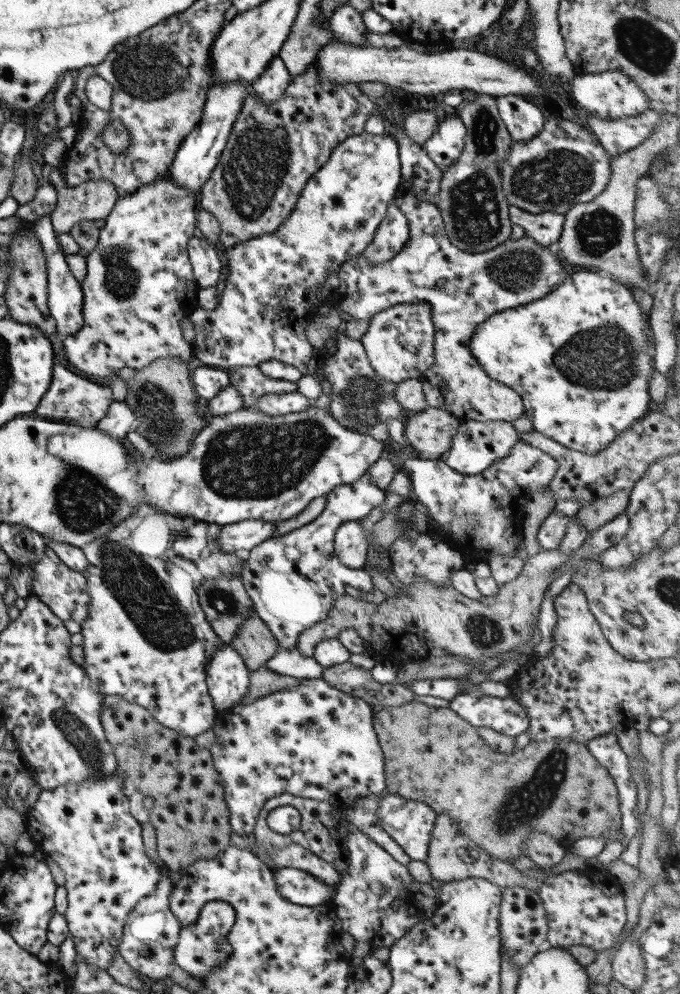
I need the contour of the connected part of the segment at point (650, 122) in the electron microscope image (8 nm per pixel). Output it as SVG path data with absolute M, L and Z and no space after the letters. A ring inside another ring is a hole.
M645 109L635 116L623 116L611 120L587 114L587 122L600 142L601 148L612 157L641 144L660 123L660 116L652 109Z

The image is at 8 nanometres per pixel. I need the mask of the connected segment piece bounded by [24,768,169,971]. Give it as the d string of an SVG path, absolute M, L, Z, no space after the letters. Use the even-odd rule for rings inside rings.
M113 772L101 779L85 779L79 785L65 783L63 787L43 790L29 812L24 815L24 825L31 842L46 859L55 861L63 871L66 890L67 910L63 915L68 934L75 945L76 958L89 966L106 971L113 955L118 952L118 942L122 937L122 928L127 915L137 902L148 897L162 876L168 876L168 870L161 864L155 864L145 852L140 832L140 824L129 813L128 789L125 772Z

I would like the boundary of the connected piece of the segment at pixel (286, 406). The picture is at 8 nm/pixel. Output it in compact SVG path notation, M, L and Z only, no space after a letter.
M298 391L285 394L264 394L256 400L255 409L267 416L283 416L292 412L303 412L312 401Z

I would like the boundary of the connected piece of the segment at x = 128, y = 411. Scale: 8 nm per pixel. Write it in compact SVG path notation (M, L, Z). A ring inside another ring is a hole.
M113 401L108 406L105 416L97 421L95 428L121 440L137 423L136 415L125 401Z

